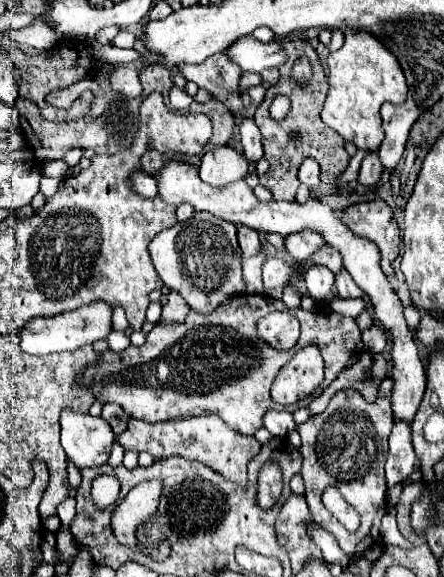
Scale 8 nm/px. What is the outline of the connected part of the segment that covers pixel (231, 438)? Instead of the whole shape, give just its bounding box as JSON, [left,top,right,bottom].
[117,415,261,486]

